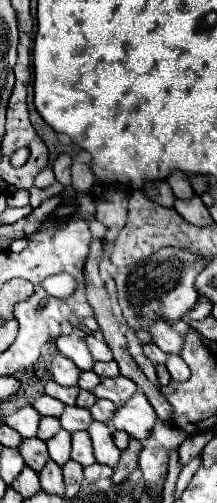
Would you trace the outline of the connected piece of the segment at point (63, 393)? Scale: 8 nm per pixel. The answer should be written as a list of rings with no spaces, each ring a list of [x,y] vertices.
[[[48,381],[46,383],[46,395],[54,397],[54,399],[66,403],[66,405],[76,405],[78,391],[80,391],[78,387],[62,387],[62,385],[54,383],[54,381]]]

